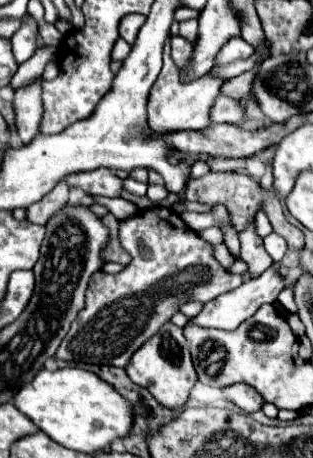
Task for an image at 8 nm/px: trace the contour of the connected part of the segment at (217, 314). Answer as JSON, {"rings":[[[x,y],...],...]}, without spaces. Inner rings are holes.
{"rings":[[[265,270],[261,276],[257,278],[247,278],[237,290],[231,290],[231,292],[225,292],[221,296],[217,296],[215,300],[207,302],[203,306],[203,310],[191,318],[193,324],[197,326],[203,326],[203,328],[221,328],[221,330],[233,330],[237,328],[241,322],[245,322],[261,304],[271,304],[277,300],[277,294],[281,292],[281,288],[285,286],[285,278],[279,276],[279,272],[273,272],[273,270]]]}

